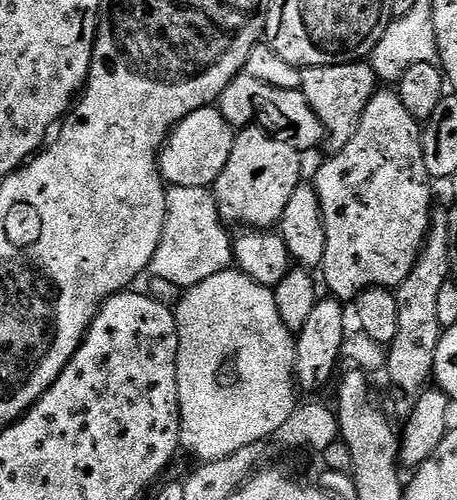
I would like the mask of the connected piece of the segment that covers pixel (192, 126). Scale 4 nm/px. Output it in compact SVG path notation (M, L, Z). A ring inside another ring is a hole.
M218 107L202 108L189 114L175 125L161 149L159 171L168 185L177 187L205 187L210 189L215 179L225 170L229 154L233 150L236 133Z

